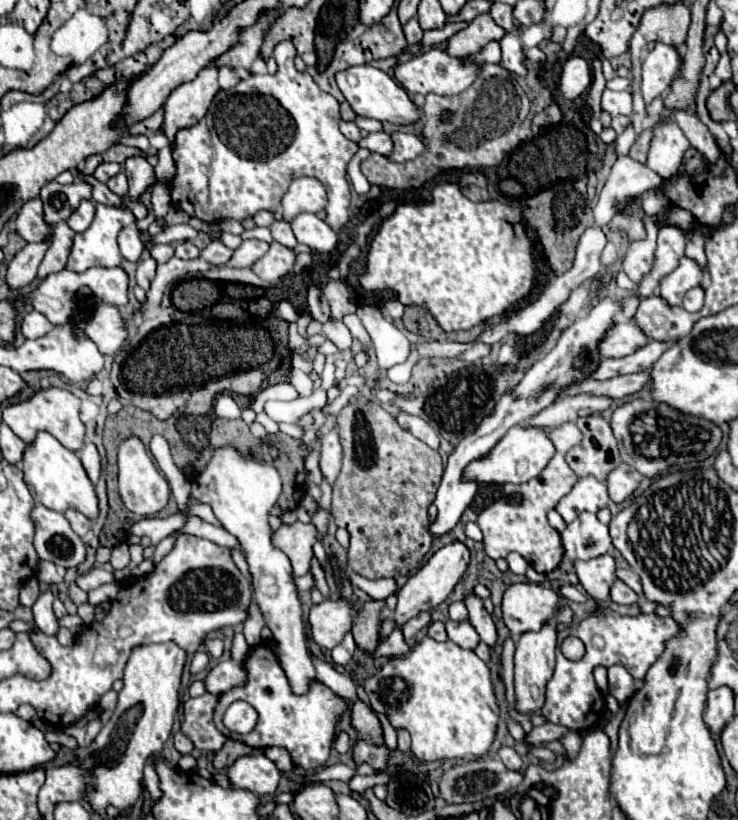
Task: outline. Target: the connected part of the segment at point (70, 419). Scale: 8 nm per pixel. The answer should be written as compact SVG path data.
M48 386L44 390L34 392L34 396L30 396L24 402L14 402L14 404L6 406L2 410L2 418L12 428L12 432L16 436L20 436L26 444L34 440L38 430L46 430L62 446L66 446L68 450L74 452L82 446L82 440L84 440L84 424L78 418L78 410L80 410L80 400L70 390L58 388L58 386Z

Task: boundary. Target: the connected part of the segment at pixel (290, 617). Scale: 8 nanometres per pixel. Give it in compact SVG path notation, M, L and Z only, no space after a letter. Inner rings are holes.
M222 446L214 450L202 474L192 480L190 500L198 504L208 504L220 524L238 538L240 548L250 564L256 602L264 614L266 626L272 630L272 642L276 646L274 650L278 650L278 662L286 672L294 694L306 694L306 690L310 690L310 682L316 682L316 670L312 664L312 656L308 654L310 650L306 646L302 606L296 586L292 582L290 560L270 542L272 530L268 526L268 516L280 492L282 478L272 464L244 456L234 446Z

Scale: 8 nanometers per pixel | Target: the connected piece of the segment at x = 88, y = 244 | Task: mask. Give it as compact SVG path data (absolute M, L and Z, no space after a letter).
M96 204L96 216L94 216L94 222L90 224L90 228L82 234L76 234L74 238L74 246L72 246L72 252L70 252L70 260L68 260L68 270L74 270L74 272L84 272L92 266L106 266L106 268L114 268L114 266L120 266L122 262L122 254L118 250L118 242L116 242L116 236L118 232L132 224L136 218L130 210L128 204L122 204L122 206L104 206L104 204Z

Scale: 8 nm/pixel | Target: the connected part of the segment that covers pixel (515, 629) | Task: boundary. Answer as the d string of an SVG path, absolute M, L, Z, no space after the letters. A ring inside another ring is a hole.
M512 584L502 596L504 624L512 638L528 630L540 630L544 622L554 618L554 610L560 602L560 596L542 584Z

